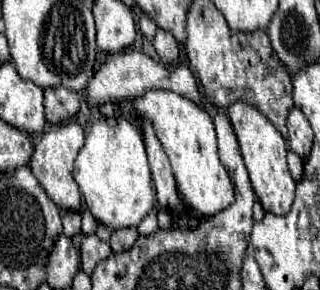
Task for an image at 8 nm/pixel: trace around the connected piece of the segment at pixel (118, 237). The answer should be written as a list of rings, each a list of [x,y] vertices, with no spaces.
[[[120,228],[112,232],[112,240],[110,240],[110,248],[112,252],[126,252],[128,248],[132,248],[132,244],[136,242],[138,232],[136,228]]]

